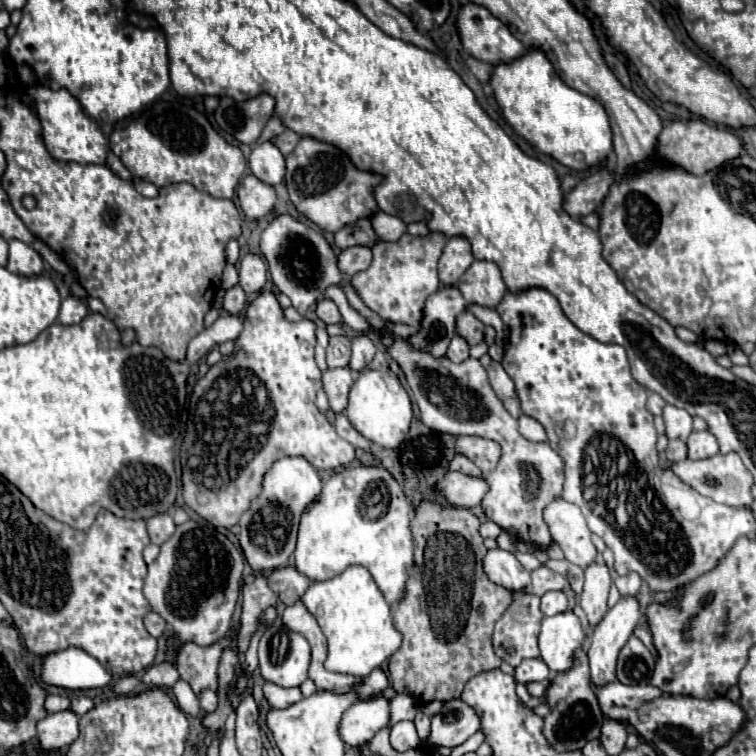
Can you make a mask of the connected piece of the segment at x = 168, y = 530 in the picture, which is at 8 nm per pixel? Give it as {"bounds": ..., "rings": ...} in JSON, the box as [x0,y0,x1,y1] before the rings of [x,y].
{"bounds":[146,514,174,544],"rings":[[[154,514],[152,518],[148,518],[146,520],[146,524],[148,524],[148,534],[150,534],[150,540],[154,542],[154,544],[162,544],[162,542],[166,542],[166,538],[170,538],[170,534],[174,534],[174,520],[172,520],[172,516],[170,514]]]}

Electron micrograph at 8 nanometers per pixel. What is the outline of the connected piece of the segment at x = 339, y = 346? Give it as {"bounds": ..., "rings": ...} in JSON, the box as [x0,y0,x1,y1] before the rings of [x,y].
{"bounds":[326,336,350,368],"rings":[[[332,336],[326,348],[326,360],[330,368],[346,368],[350,362],[350,338]]]}

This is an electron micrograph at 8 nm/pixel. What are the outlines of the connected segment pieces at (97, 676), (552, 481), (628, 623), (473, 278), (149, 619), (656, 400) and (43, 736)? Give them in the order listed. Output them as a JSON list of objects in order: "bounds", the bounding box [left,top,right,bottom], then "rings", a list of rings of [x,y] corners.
[{"bounds":[40,648,112,690],"rings":[[[66,648],[62,652],[48,654],[40,672],[46,684],[68,690],[102,688],[112,680],[112,672],[82,648]]]},{"bounds":[338,278,564,548],"rings":[[[344,278],[338,284],[346,298],[350,308],[354,308],[362,318],[368,320],[372,332],[384,334],[388,332],[392,336],[392,344],[388,346],[388,354],[392,360],[400,366],[400,370],[406,376],[406,382],[416,398],[416,404],[420,408],[420,420],[434,432],[442,434],[470,434],[470,436],[482,436],[496,440],[502,446],[502,458],[498,466],[486,476],[490,482],[490,490],[482,500],[482,510],[488,520],[496,522],[504,530],[514,530],[520,540],[534,542],[542,548],[546,548],[552,538],[548,532],[546,522],[542,520],[542,510],[546,502],[552,502],[556,496],[562,494],[564,484],[564,460],[562,456],[550,448],[548,442],[530,442],[518,432],[518,422],[506,414],[506,408],[502,406],[500,398],[494,394],[486,368],[476,358],[468,358],[460,364],[450,362],[444,358],[434,358],[430,352],[414,350],[406,338],[396,336],[388,330],[388,320],[380,318],[374,310],[370,310],[358,292],[352,288],[350,280]]]},{"bounds":[588,596,642,686],"rings":[[[620,596],[620,600],[604,614],[604,618],[598,622],[590,636],[590,648],[588,648],[588,660],[590,660],[590,678],[594,686],[604,686],[606,682],[616,680],[616,658],[622,646],[632,636],[634,628],[638,626],[642,618],[642,610],[636,596]]]},{"bounds":[458,260,506,308],"rings":[[[474,260],[460,278],[458,288],[468,302],[486,308],[496,308],[502,300],[502,294],[506,292],[506,284],[498,266],[488,260]]]},{"bounds":[144,612,166,638],"rings":[[[148,612],[146,618],[144,618],[144,626],[146,626],[146,630],[148,630],[154,638],[158,638],[158,636],[162,636],[164,630],[166,630],[166,620],[164,620],[160,614],[156,614],[156,612]]]},{"bounds":[646,392,664,414],"rings":[[[650,392],[648,394],[648,402],[646,402],[646,408],[652,412],[652,414],[662,414],[662,408],[664,408],[664,400],[662,400],[662,396],[660,394],[656,394],[656,392]]]},{"bounds":[38,710,80,750],"rings":[[[62,710],[56,714],[48,714],[42,722],[38,722],[38,740],[44,750],[58,750],[62,746],[70,746],[80,730],[78,716],[72,710]]]}]

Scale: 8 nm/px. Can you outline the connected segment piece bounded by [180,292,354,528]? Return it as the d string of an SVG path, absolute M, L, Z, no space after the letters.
M262 292L246 308L244 330L226 366L220 366L220 362L214 364L194 386L190 420L180 448L182 498L186 506L194 508L194 512L216 528L238 524L242 512L246 512L250 502L258 496L266 470L282 456L304 456L316 470L346 468L354 462L354 446L336 434L334 426L314 404L316 390L322 388L320 368L314 362L314 330L314 324L290 324L276 296L272 292Z

